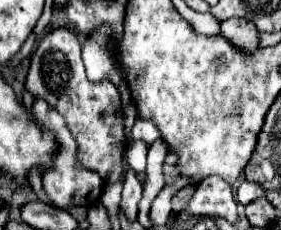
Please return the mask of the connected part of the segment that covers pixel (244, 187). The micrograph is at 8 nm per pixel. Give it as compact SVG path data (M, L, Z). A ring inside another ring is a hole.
M241 182L241 186L239 186L239 190L237 190L237 202L239 204L243 204L243 206L247 206L247 204L251 204L251 202L255 202L257 198L261 198L263 194L261 194L261 186L257 186L255 182Z

